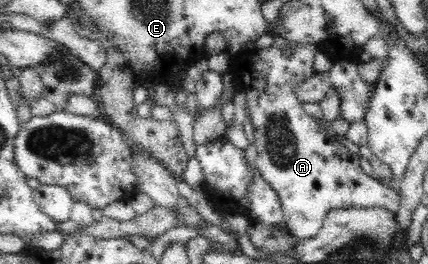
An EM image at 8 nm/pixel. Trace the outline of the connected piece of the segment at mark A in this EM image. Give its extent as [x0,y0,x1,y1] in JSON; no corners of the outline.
[228,34,401,240]

